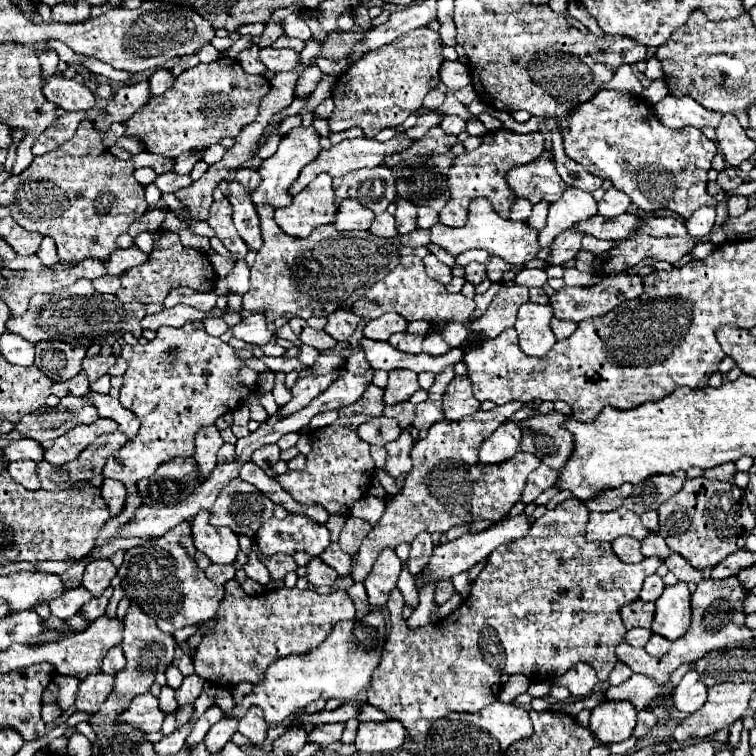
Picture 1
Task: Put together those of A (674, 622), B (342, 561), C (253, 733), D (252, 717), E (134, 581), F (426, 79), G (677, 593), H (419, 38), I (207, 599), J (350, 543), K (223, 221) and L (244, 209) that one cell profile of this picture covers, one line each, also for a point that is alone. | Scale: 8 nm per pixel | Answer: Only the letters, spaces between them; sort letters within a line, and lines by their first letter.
A G
B
C D
E I
F H
J
K
L

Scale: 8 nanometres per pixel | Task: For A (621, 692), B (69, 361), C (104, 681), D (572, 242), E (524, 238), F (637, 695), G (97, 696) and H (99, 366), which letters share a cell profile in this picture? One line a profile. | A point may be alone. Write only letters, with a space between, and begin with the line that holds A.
A F
B
C G
D
E
H

